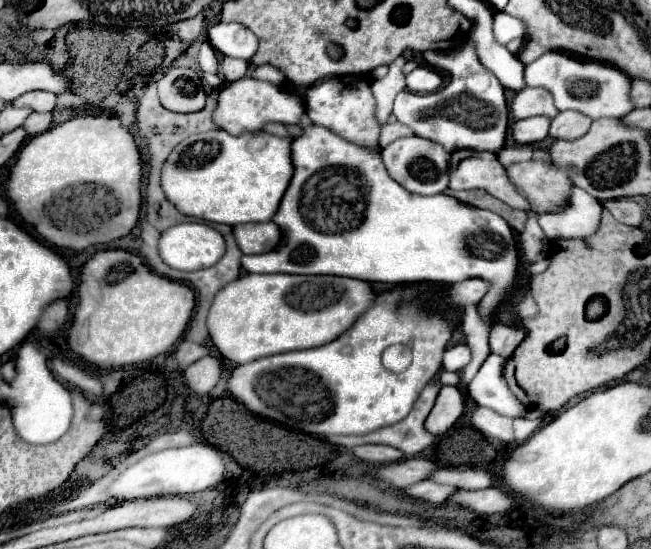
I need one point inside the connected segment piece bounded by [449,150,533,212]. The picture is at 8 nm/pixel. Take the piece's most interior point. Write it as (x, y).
(469, 169)

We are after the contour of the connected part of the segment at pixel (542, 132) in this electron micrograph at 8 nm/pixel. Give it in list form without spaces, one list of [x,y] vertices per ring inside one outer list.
[[[533,116],[533,118],[517,120],[511,128],[511,136],[517,144],[529,146],[535,142],[541,142],[547,136],[549,124],[551,124],[551,118],[545,118],[545,116]]]

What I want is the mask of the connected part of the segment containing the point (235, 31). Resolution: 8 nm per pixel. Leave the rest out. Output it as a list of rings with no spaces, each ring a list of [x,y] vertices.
[[[219,22],[211,26],[207,32],[207,42],[223,56],[243,58],[243,60],[249,60],[251,56],[255,56],[259,48],[259,38],[249,28],[237,22],[231,22],[231,24]]]

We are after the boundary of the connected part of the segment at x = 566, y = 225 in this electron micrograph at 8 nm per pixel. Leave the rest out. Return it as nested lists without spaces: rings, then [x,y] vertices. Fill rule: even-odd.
[[[571,188],[571,204],[565,210],[535,214],[547,238],[587,238],[599,228],[601,204],[581,188]]]

